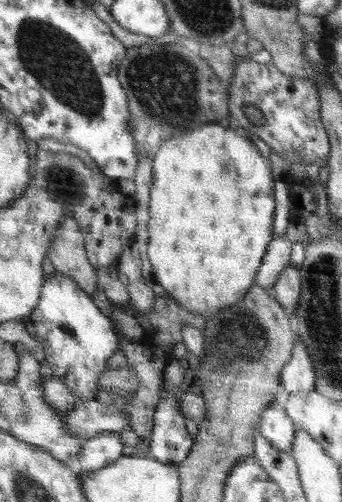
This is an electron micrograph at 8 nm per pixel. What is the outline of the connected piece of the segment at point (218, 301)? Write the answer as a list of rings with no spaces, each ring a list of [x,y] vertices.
[[[208,122],[196,130],[188,131],[186,134],[174,136],[170,143],[164,143],[161,150],[153,157],[153,181],[150,189],[149,220],[148,220],[148,243],[146,243],[146,255],[152,266],[154,281],[166,291],[166,296],[181,304],[181,308],[192,314],[203,314],[205,316],[219,313],[221,310],[234,306],[243,301],[245,294],[252,289],[253,282],[257,277],[272,239],[272,215],[274,215],[274,179],[272,179],[272,163],[266,161],[255,145],[252,145],[246,137],[230,130],[228,125]]]

